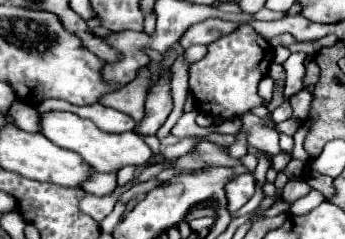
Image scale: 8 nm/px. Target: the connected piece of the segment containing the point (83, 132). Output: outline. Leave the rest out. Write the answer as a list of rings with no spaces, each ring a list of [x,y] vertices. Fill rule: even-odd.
[[[47,112],[41,114],[41,132],[57,146],[81,154],[87,164],[93,164],[97,172],[117,172],[123,166],[143,166],[153,158],[153,150],[143,142],[139,134],[131,132],[105,132],[91,120],[85,120],[73,112]]]

